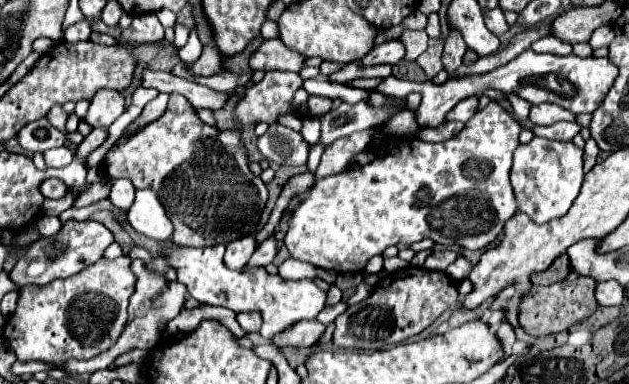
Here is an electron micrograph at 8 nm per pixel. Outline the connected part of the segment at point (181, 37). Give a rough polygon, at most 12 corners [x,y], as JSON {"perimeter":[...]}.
{"perimeter":[[174,25],[174,53],[186,45],[190,29]]}

